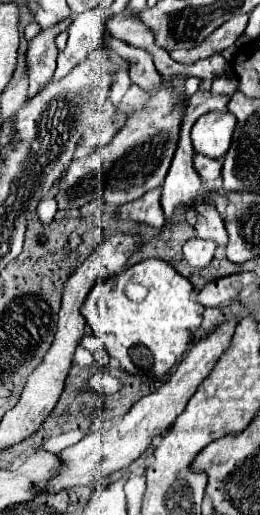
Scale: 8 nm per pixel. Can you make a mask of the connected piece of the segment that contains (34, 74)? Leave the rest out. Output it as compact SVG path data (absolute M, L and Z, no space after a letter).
M66 17L64 21L42 29L28 47L28 67L30 67L30 89L28 89L28 97L34 97L34 93L38 93L38 89L52 79L54 69L56 69L56 55L58 49L54 45L54 39L58 33L66 31L68 25L72 23L72 17Z

